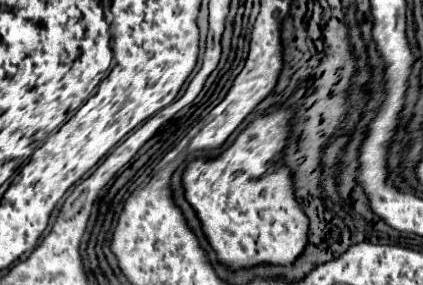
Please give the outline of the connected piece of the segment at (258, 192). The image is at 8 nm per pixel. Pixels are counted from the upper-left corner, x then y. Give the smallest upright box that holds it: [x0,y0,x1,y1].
[184,108,308,268]

